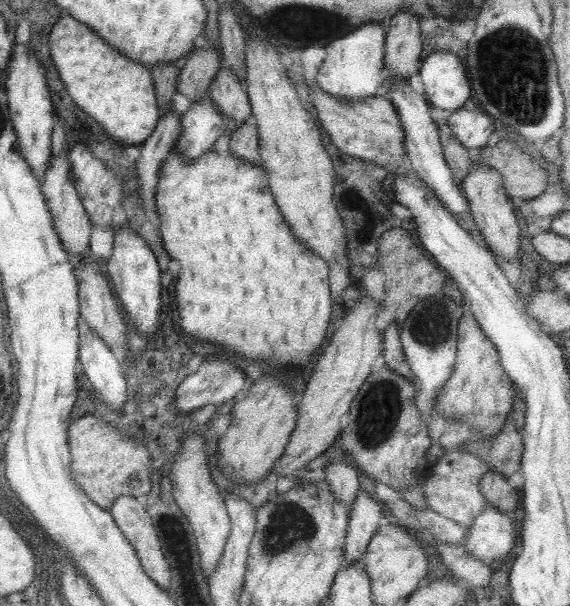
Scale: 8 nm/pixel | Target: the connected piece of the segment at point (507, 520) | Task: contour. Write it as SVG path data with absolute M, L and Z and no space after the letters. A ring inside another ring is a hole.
M486 506L480 514L472 519L472 524L467 528L466 539L461 543L465 552L468 552L474 559L483 564L492 562L492 560L505 559L512 555L512 547L515 546L516 529L515 522L511 514L498 511L497 508Z

